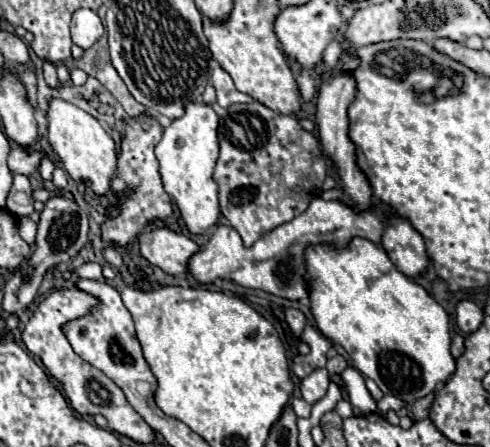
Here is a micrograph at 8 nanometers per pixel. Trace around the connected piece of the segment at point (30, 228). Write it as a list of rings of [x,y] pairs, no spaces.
[[[20,218],[18,220],[18,230],[20,230],[20,236],[30,244],[30,246],[34,246],[36,244],[36,228],[38,228],[38,224],[34,222],[34,220],[30,220],[30,218]]]

